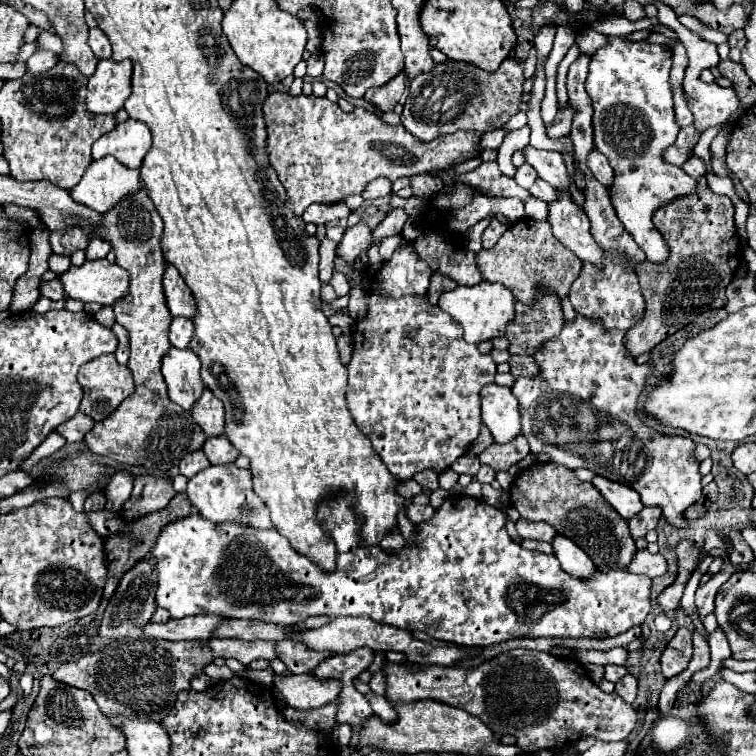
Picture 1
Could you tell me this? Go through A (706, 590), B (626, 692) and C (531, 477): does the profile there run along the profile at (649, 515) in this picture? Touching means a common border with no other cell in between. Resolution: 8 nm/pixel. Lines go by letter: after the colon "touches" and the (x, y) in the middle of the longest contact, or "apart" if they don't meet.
A: apart
B: apart
C: touches (630, 532)

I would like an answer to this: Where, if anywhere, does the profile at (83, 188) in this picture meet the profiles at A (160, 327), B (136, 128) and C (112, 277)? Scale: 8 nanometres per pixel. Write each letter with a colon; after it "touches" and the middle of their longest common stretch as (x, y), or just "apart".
A: touches (121, 201)
B: touches (118, 161)
C: apart

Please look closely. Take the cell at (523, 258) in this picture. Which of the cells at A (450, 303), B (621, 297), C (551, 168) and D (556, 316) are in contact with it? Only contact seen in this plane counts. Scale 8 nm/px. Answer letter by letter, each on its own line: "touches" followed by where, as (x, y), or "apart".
A: touches (503, 285)
B: touches (575, 279)
C: apart
D: touches (537, 297)

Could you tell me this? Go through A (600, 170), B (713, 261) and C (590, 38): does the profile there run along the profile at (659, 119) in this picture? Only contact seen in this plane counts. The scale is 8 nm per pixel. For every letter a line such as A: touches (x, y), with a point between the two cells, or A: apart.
A: touches (608, 163)
B: touches (660, 232)
C: touches (600, 47)

